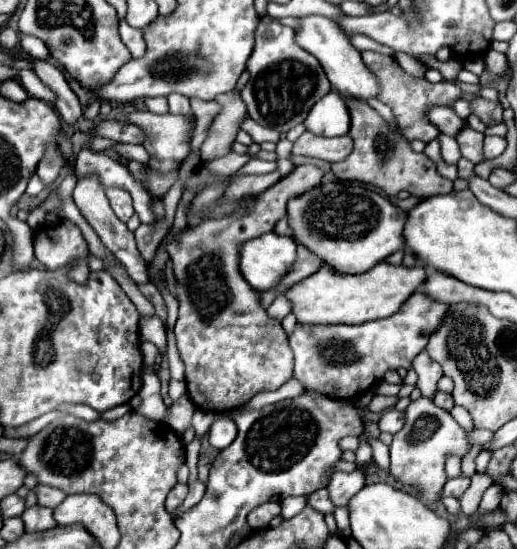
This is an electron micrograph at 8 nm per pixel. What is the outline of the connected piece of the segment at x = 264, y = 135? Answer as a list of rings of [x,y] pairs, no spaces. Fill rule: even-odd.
[[[246,117],[244,121],[242,121],[242,125],[240,125],[240,129],[242,131],[246,131],[254,141],[276,141],[276,131],[272,131],[272,129],[266,129],[266,127],[262,127],[262,125],[258,125],[256,121],[252,121],[250,117]]]

